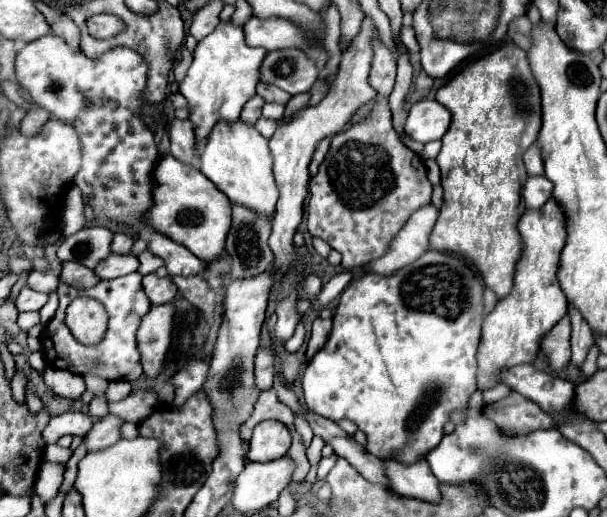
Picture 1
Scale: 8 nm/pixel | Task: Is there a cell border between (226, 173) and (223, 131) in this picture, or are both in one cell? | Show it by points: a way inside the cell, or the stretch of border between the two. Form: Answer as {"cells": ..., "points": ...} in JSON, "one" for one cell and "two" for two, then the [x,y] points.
{"cells":"one","points":[[224,153]]}

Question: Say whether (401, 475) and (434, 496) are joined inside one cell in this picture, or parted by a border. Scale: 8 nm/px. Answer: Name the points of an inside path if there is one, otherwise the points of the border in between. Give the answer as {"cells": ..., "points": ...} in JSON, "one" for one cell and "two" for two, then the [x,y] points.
{"cells":"one","points":[[408,488]]}

